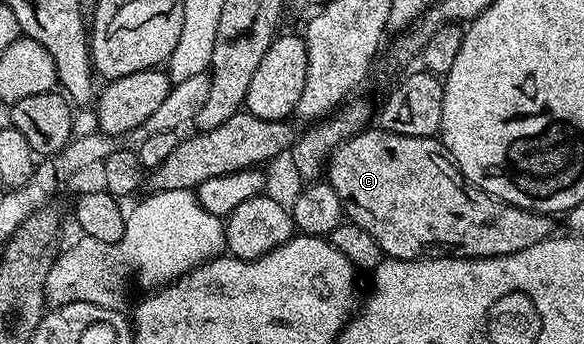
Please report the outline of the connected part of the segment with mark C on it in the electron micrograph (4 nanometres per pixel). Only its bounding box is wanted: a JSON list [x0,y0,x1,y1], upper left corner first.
[326,128,554,262]

